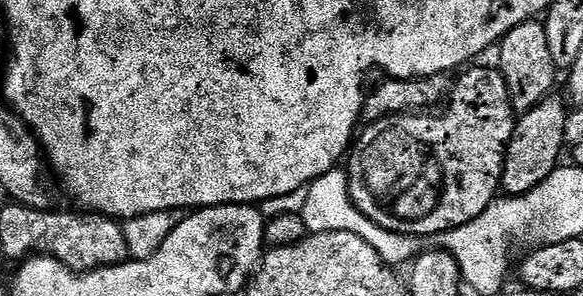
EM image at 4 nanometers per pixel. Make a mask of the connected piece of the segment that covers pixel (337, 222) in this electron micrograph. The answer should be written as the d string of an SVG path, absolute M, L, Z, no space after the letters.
M334 167L308 184L303 197L303 205L299 208L299 214L308 234L331 231L351 232L364 239L388 265L396 265L395 263L410 264L420 254L420 240L416 236L398 235L389 229L381 229L381 225L369 221L369 217L365 217L362 211L356 209L355 203L352 202L348 193L347 174L340 168Z

